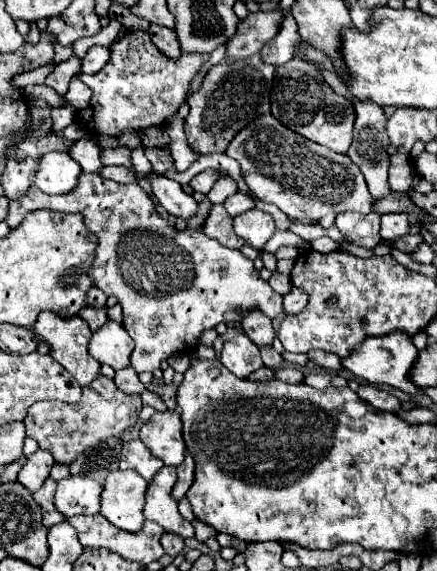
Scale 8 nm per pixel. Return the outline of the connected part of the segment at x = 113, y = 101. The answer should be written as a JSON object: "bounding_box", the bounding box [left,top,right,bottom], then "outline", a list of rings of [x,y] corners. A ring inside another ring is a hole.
{"bounding_box":[75,31,207,135],"outline":[[[129,31],[125,37],[111,45],[111,59],[95,75],[79,75],[93,89],[89,109],[77,111],[75,121],[89,133],[119,135],[123,129],[141,131],[151,125],[163,125],[183,103],[189,83],[199,67],[207,61],[201,55],[183,55],[179,61],[171,61],[161,55],[145,31]]]}

